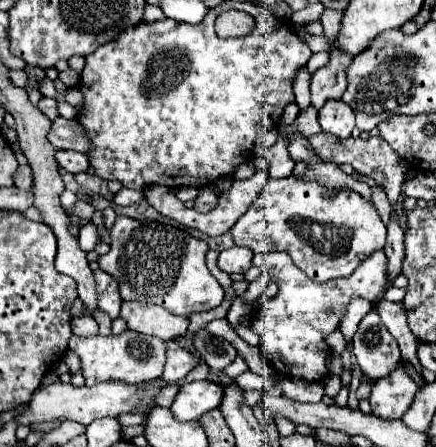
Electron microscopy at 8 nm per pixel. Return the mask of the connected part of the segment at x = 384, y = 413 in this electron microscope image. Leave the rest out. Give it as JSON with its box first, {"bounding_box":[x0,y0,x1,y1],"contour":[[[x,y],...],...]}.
{"bounding_box":[369,368,418,420],"contour":[[[400,368],[390,374],[390,378],[375,381],[369,402],[372,414],[382,420],[396,420],[406,412],[406,406],[414,400],[418,386]]]}

